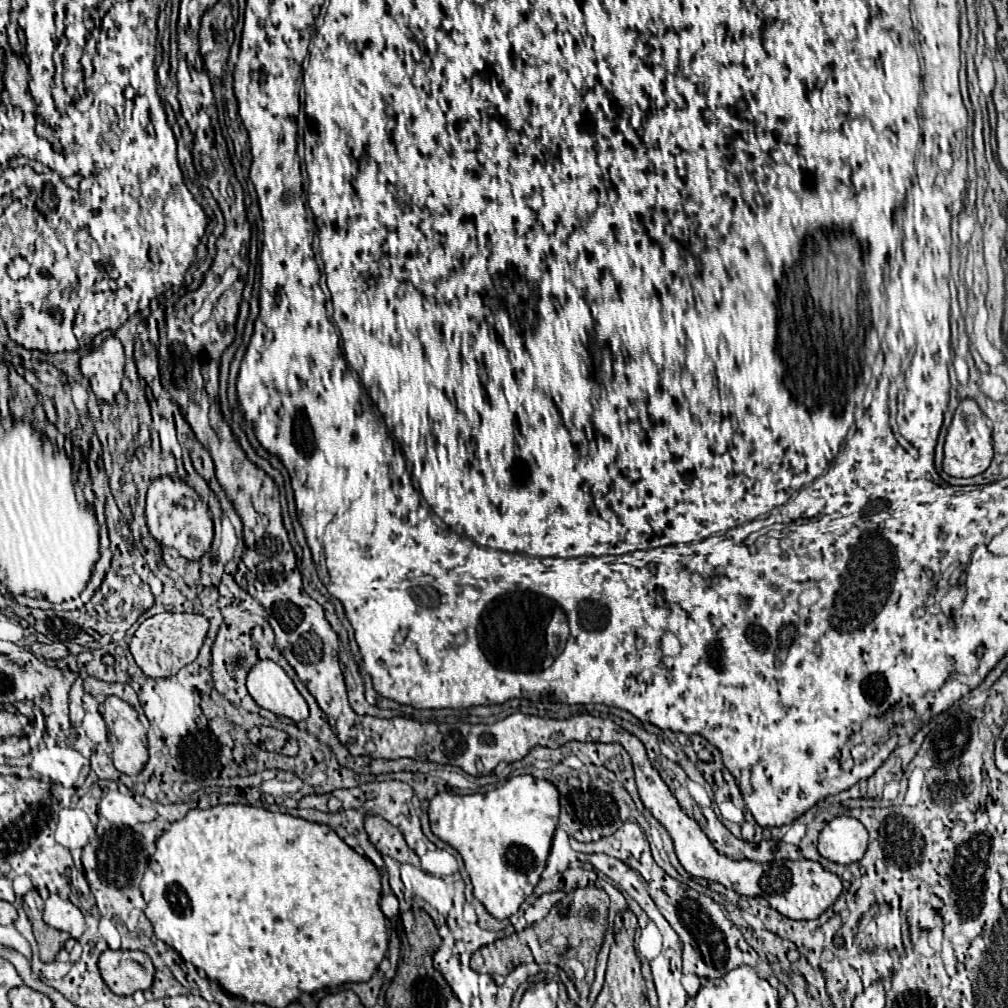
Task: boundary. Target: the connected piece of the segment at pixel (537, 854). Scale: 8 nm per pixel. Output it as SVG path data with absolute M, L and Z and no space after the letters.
M529 774L515 776L507 780L503 786L487 792L487 794L451 794L439 792L429 806L429 822L431 830L437 838L453 846L463 862L465 870L473 882L475 898L487 908L491 916L497 920L509 918L519 910L525 898L537 886L541 872L545 870L545 862L551 848L551 838L559 818L559 794L557 788L547 780L537 780Z

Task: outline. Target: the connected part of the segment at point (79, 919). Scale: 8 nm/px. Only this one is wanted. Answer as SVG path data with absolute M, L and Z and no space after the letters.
M51 894L45 900L45 922L61 932L71 934L71 938L81 938L83 930L85 930L85 920L81 910L71 904L69 900L59 898L57 894Z

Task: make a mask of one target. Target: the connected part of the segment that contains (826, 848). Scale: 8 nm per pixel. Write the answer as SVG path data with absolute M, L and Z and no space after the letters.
M839 816L821 830L817 850L837 864L857 862L867 850L867 830L857 818Z

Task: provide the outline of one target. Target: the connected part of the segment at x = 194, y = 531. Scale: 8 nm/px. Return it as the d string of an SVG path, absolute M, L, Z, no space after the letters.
M157 478L147 490L145 508L147 528L151 536L167 548L175 548L185 560L201 560L213 544L213 514L209 506L199 498L199 494L179 478Z

